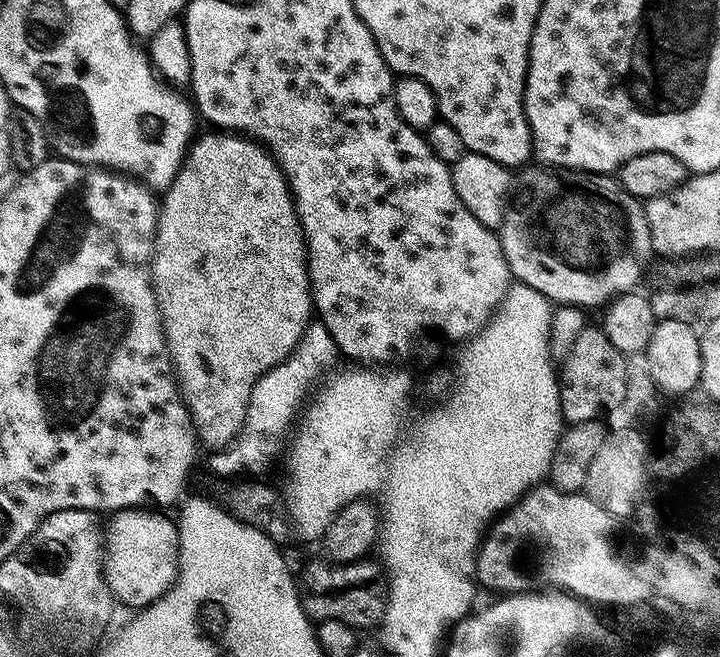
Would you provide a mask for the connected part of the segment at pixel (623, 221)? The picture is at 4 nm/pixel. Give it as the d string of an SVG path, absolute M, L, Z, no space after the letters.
M525 167L519 173L521 176L515 177L508 209L498 229L509 273L519 283L538 290L538 294L556 306L577 304L592 310L595 304L607 305L622 293L633 291L639 285L636 283L640 280L640 271L654 256L644 204L630 195L612 174L532 167Z

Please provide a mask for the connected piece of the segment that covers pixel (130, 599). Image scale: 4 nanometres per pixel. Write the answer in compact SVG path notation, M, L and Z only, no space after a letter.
M125 508L115 513L105 529L104 580L112 592L113 599L139 610L147 608L171 588L180 566L180 531L179 525L166 516L167 513L156 508Z

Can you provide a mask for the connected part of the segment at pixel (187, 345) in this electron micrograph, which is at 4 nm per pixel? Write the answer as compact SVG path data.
M208 130L203 134L197 135L192 141L191 148L188 149L188 154L184 158L183 164L180 165L178 174L174 178L174 182L166 189L162 196L162 203L158 208L158 219L156 221L156 242L152 245L152 289L156 291L156 297L158 298L158 310L162 314L162 326L164 327L164 337L168 343L168 349L172 355L172 367L176 370L176 380L180 384L180 395L184 398L184 404L188 408L188 413L192 416L192 421L196 427L196 434L201 445L204 444L208 447L208 450L219 450L227 448L233 440L236 439L237 434L240 433L241 426L244 425L244 419L246 418L246 410L248 409L248 403L250 402L250 394L254 390L254 386L258 382L258 378L262 374L266 374L276 364L280 364L287 356L292 355L292 352L296 349L296 345L299 344L302 334L307 330L310 321L314 316L314 305L312 302L312 284L308 280L308 246L304 243L304 231L300 225L300 219L296 213L296 203L292 201L292 192L288 188L288 180L284 176L284 171L278 166L278 162L273 158L272 153L264 147L263 144L243 135L227 130Z

